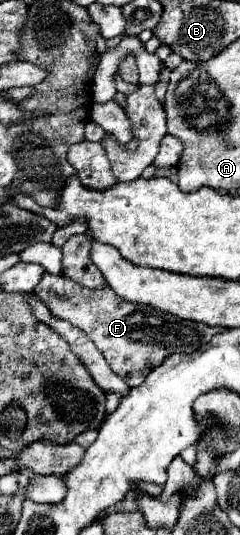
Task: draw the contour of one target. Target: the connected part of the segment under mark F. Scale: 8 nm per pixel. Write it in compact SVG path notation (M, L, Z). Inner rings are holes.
M44 273L38 289L34 293L46 303L46 307L60 319L70 321L74 327L82 329L92 343L100 349L110 369L126 381L128 387L136 387L144 381L148 371L162 363L170 353L192 353L206 345L216 333L224 331L218 327L184 321L170 313L156 311L150 305L140 305L118 297L110 287L88 289L70 281L64 275Z

